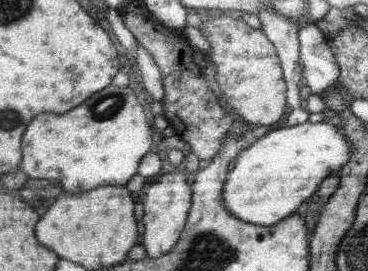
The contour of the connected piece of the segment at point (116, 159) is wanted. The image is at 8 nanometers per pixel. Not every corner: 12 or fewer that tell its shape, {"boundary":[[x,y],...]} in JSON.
{"boundary":[[114,84],[22,136],[22,172],[66,192],[126,186],[152,145]]}

